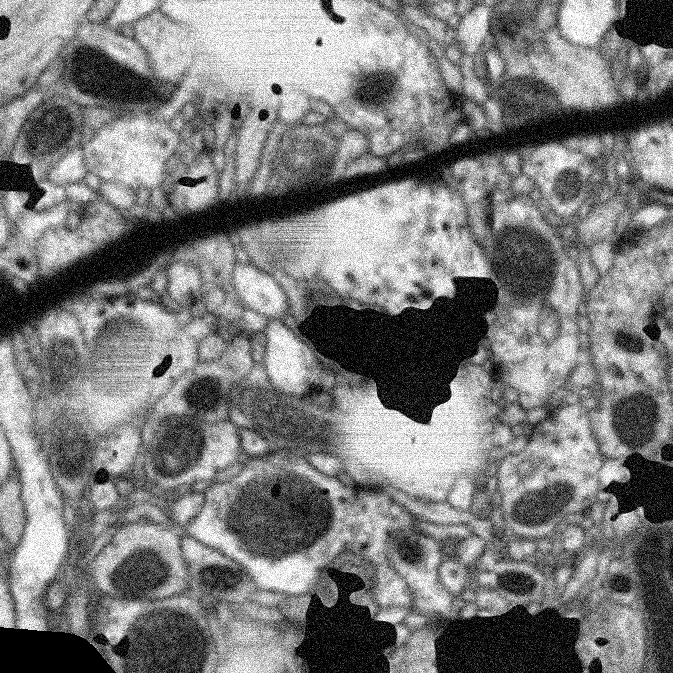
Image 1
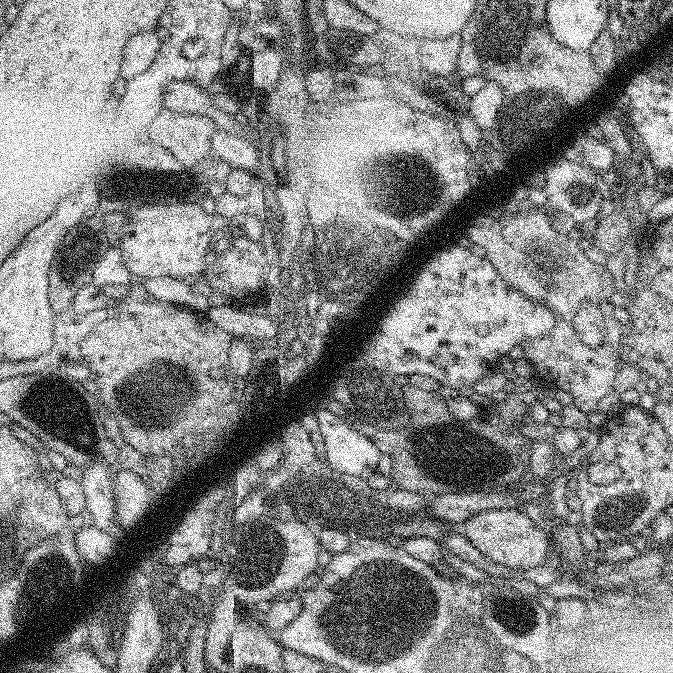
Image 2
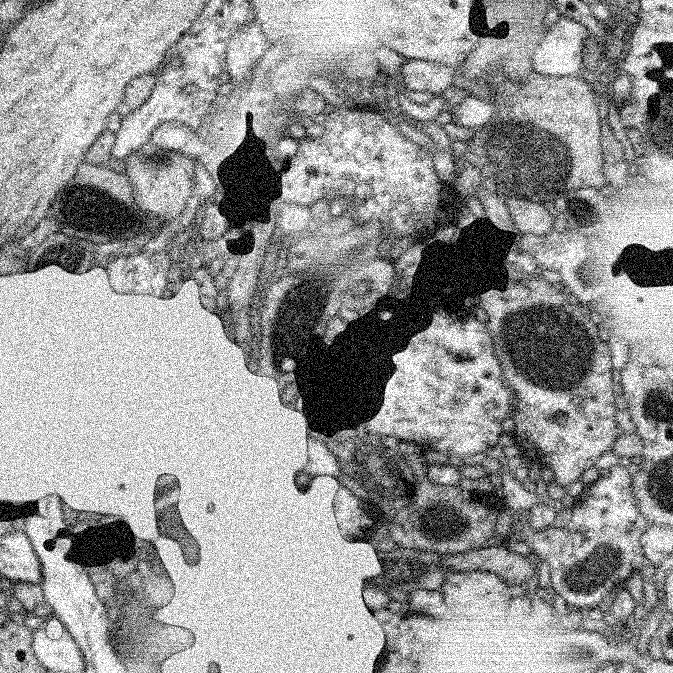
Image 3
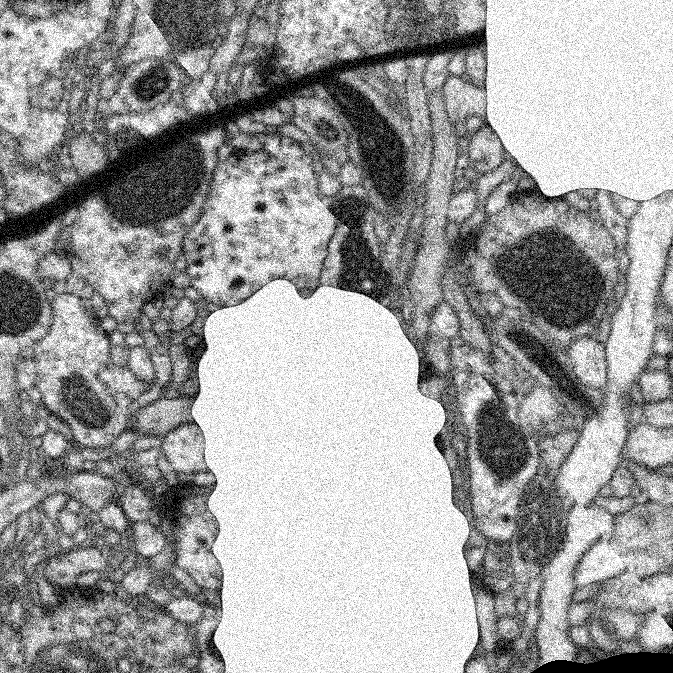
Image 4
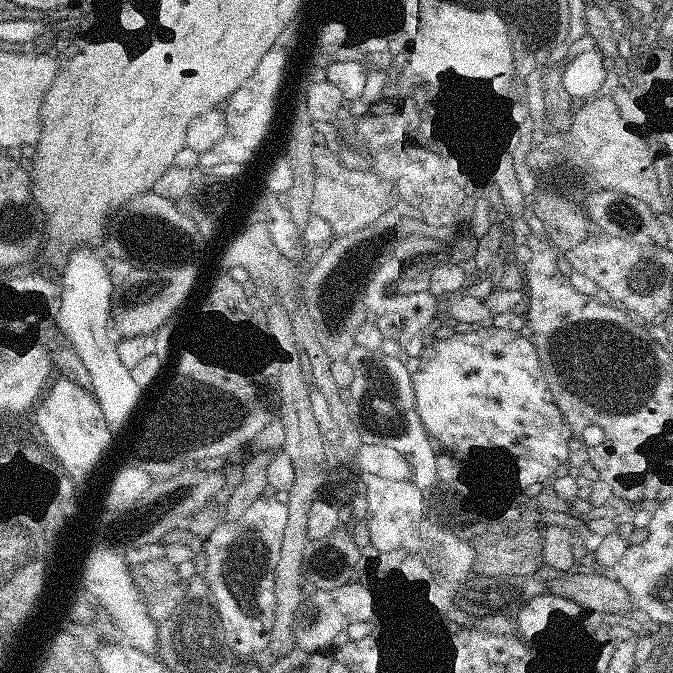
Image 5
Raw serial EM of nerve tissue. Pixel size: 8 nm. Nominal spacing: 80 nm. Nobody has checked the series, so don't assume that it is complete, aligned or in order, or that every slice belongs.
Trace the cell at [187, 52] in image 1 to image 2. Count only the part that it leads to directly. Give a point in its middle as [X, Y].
[186, 136]

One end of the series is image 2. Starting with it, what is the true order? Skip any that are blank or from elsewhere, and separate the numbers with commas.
2, 1, 3, 4, 5

